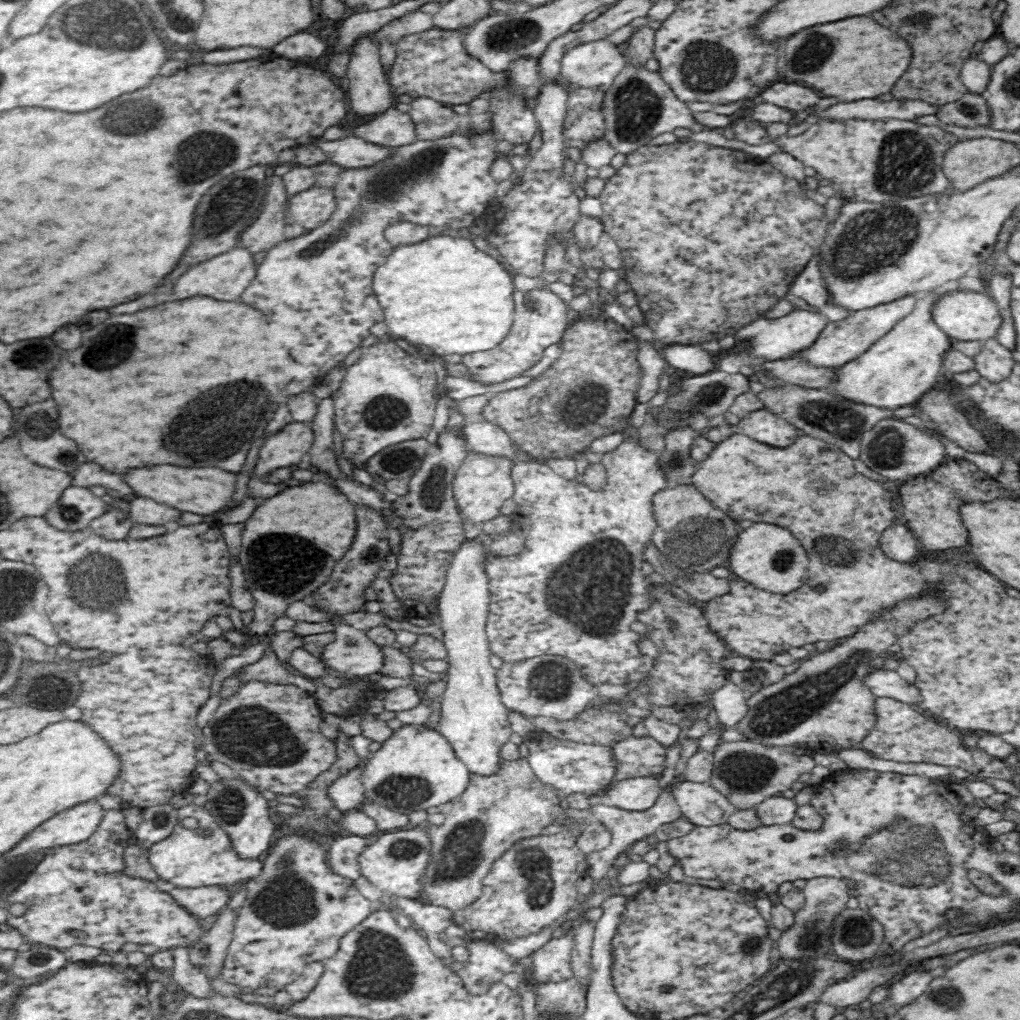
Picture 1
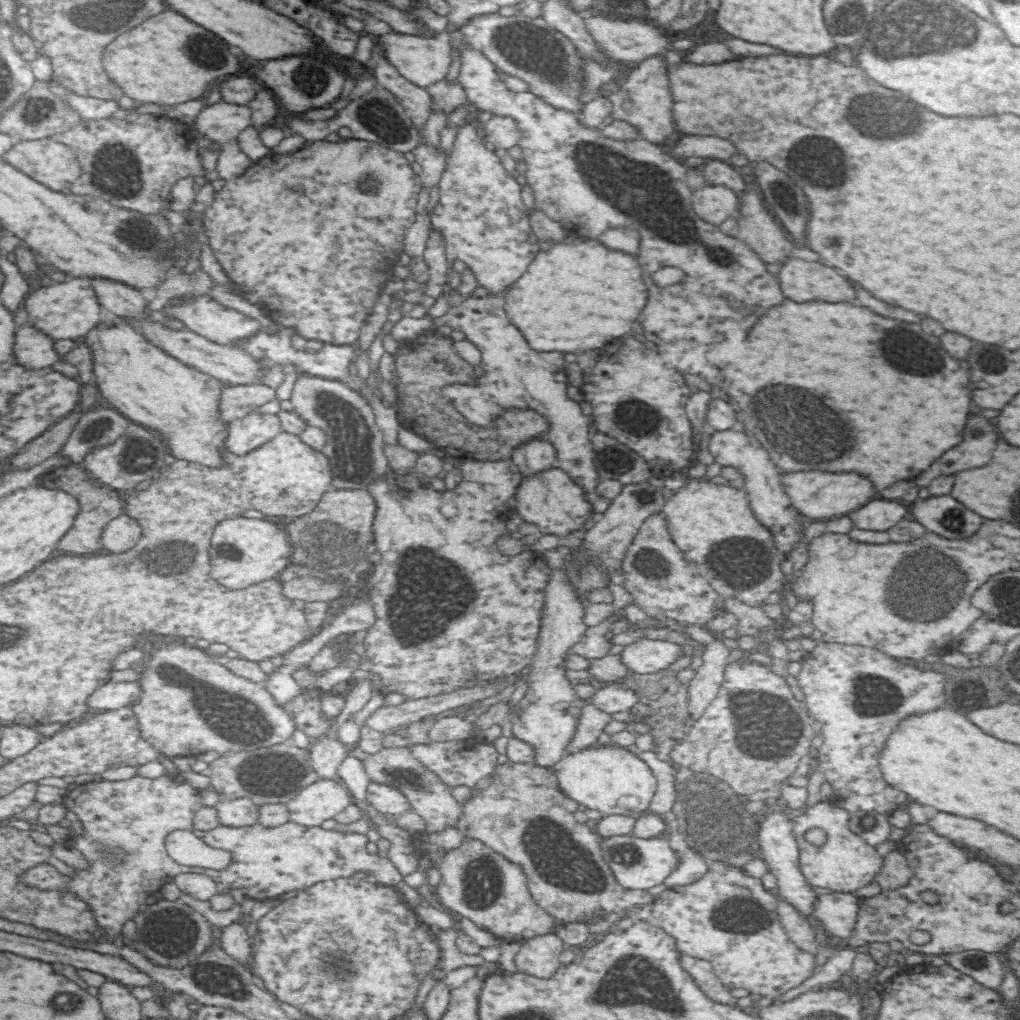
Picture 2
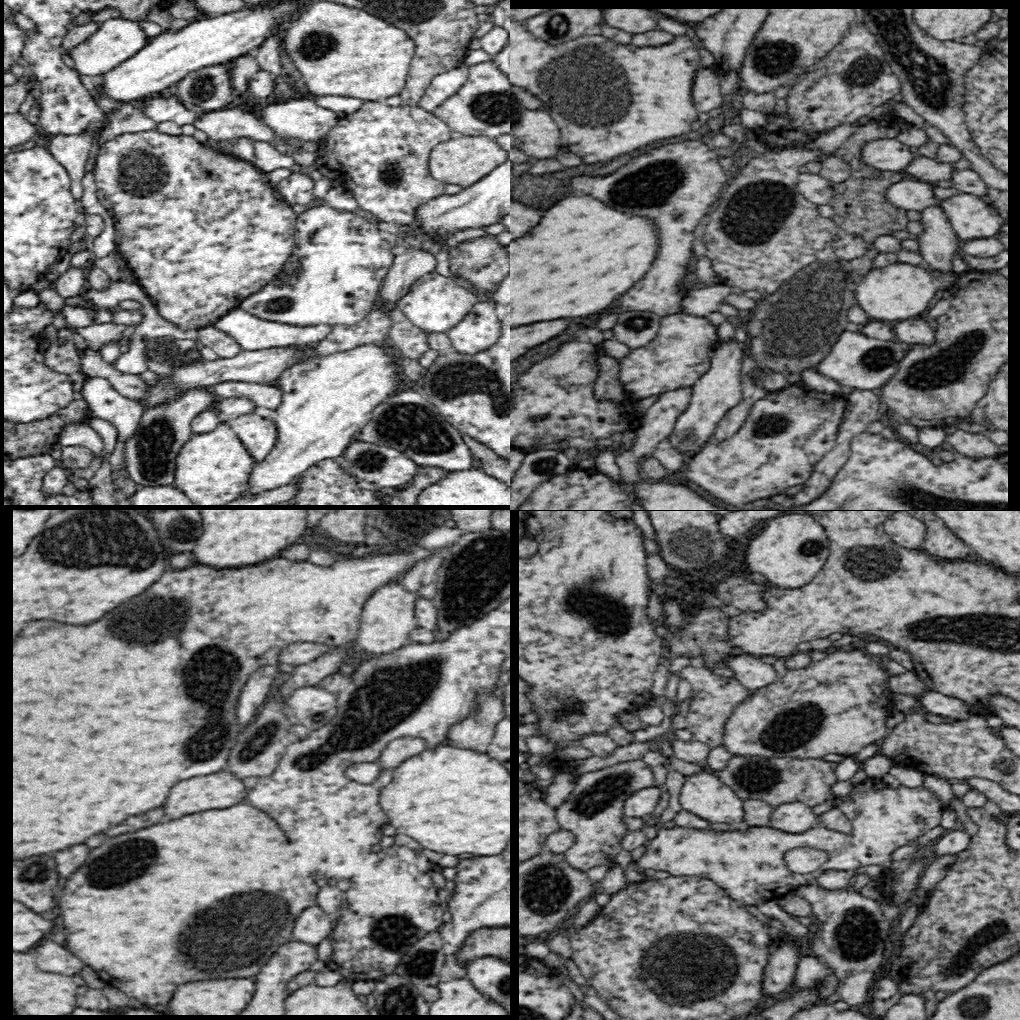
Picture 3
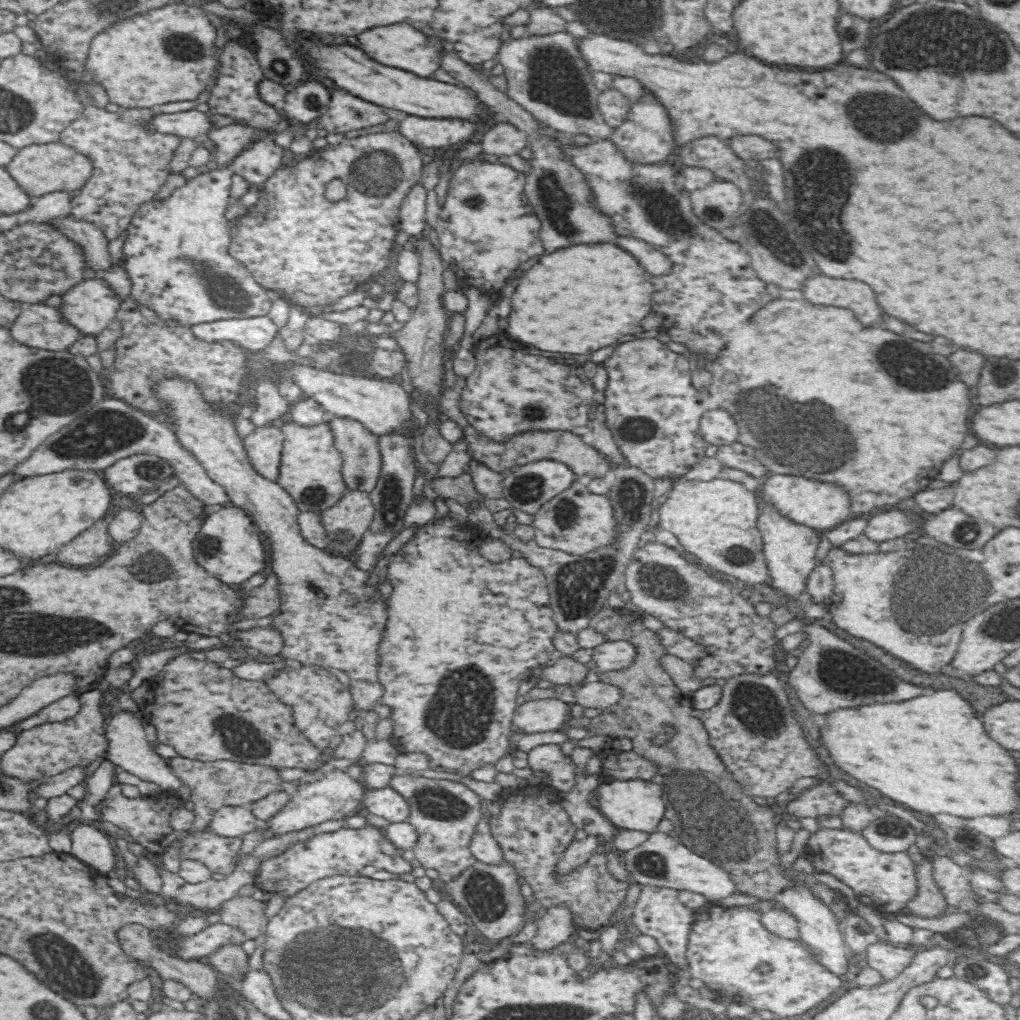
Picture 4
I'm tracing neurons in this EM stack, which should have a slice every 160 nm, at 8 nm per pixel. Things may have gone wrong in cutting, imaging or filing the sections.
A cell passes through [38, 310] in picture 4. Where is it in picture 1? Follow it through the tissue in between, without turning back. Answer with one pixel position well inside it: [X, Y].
[996, 362]

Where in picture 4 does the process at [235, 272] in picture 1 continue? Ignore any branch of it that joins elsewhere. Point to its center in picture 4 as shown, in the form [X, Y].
[853, 296]

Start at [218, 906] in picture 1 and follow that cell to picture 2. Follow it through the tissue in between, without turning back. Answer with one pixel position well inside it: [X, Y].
[837, 912]

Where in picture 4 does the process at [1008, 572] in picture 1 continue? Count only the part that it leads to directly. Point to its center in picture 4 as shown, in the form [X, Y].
[34, 515]

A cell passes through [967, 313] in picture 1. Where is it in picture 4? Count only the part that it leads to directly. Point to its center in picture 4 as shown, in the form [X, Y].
[89, 307]

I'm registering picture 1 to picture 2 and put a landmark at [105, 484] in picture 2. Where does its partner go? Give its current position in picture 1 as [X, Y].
[914, 484]

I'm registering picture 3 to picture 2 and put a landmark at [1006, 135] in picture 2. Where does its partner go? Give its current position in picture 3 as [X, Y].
[26, 640]

